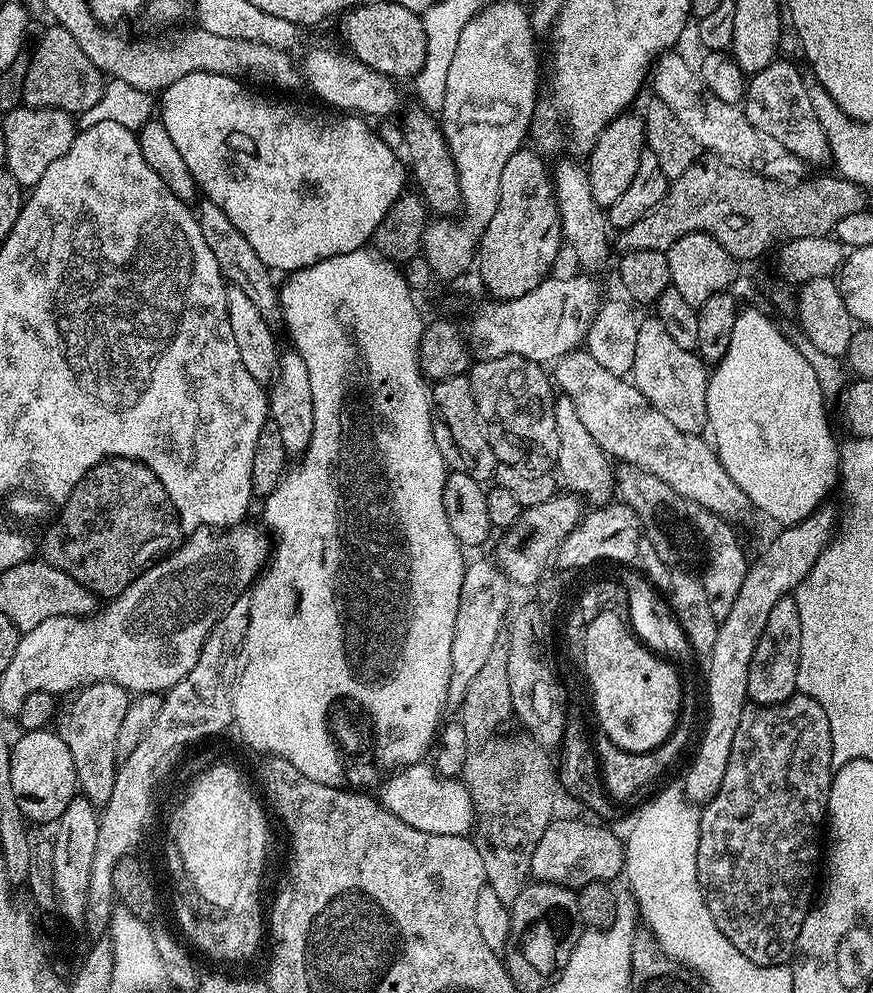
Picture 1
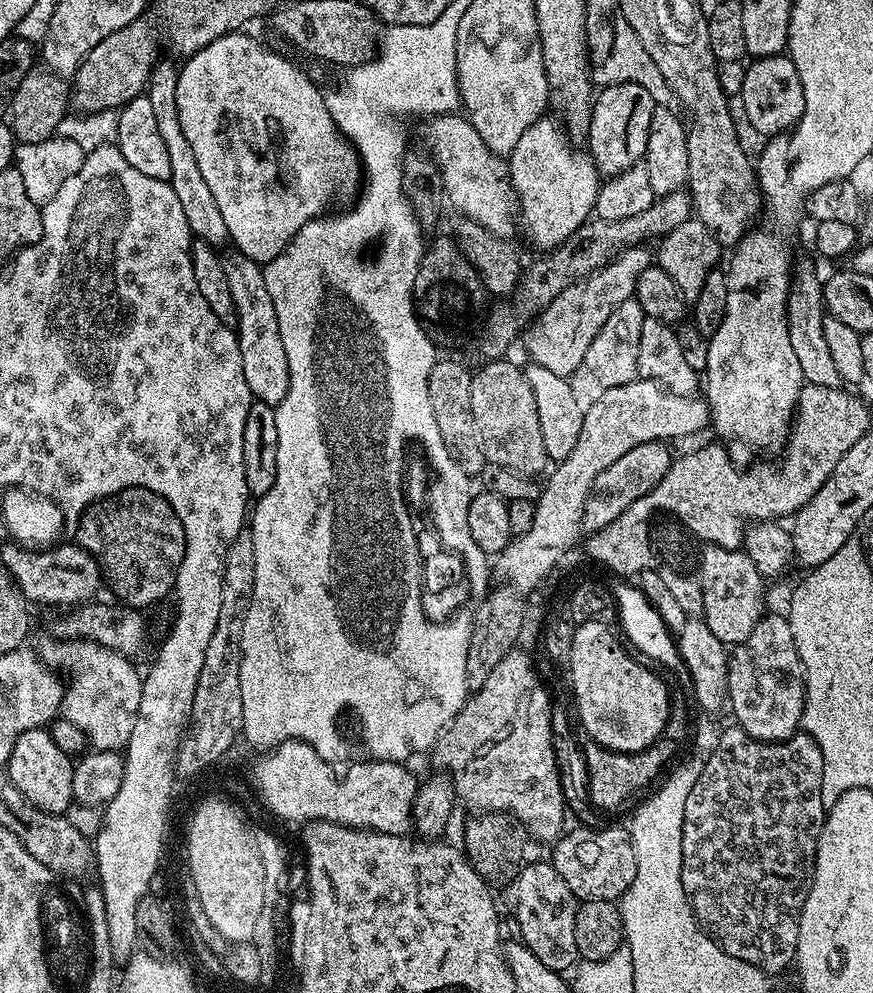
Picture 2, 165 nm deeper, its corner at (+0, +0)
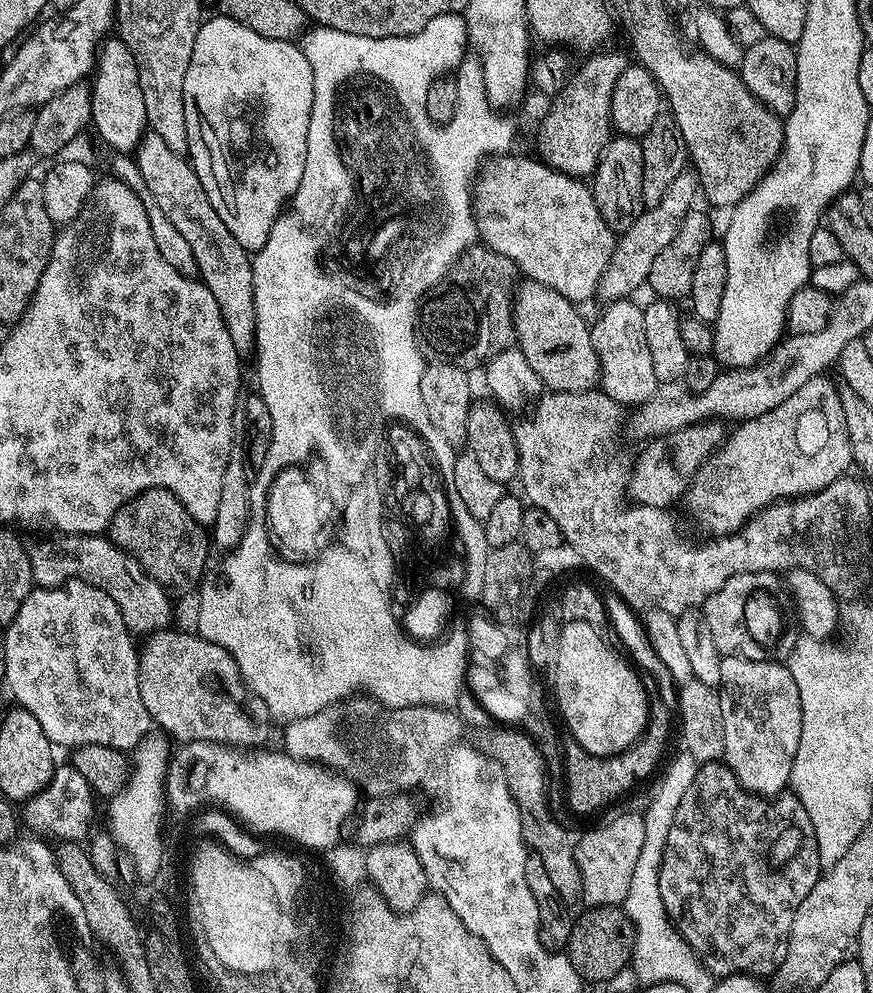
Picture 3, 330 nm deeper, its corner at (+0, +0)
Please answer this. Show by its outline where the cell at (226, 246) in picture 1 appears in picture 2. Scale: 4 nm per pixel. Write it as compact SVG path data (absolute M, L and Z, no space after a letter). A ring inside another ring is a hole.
M167 58L161 59L152 71L148 80L146 95L154 110L158 130L162 133L162 143L170 157L170 178L174 194L178 194L178 202L186 213L186 222L190 226L193 237L205 240L213 248L220 250L230 237L226 230L226 222L222 219L222 210L218 210L218 202L214 202L214 194L210 186L206 186L206 178L202 178L202 169L194 159L194 149L190 142L186 142L186 134L182 134L182 122L178 122L178 78L180 77L177 65L172 65Z

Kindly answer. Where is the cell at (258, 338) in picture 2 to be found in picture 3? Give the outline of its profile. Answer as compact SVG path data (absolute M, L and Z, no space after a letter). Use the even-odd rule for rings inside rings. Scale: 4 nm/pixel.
M149 130L140 139L134 159L142 174L143 191L150 197L151 203L158 205L162 214L170 218L170 223L189 243L199 279L203 280L210 294L214 294L218 310L222 310L222 322L226 322L226 330L230 330L234 350L241 354L251 353L256 347L252 256L242 246L238 246L238 238L234 238L234 234L226 230L226 222L222 222L222 218L218 218L218 210L210 206L210 198L206 198L206 190L202 190L202 182L185 153L175 152L166 144L165 139Z

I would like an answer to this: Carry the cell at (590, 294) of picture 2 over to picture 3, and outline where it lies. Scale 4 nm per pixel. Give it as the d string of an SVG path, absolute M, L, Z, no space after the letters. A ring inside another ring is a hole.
M685 170L678 174L678 178L674 178L674 182L670 182L670 187L666 190L662 202L658 202L658 206L645 208L634 222L634 226L619 233L614 254L600 279L599 299L604 299L604 302L626 300L635 297L635 292L647 285L654 258L658 258L658 253L674 239L674 234L678 234L682 218L686 218L686 214L697 203L696 196L698 200L697 177L691 171Z

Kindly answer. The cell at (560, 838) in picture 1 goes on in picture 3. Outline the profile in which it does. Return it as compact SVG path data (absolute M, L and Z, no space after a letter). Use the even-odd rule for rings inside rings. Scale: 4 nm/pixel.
M639 811L624 812L597 828L592 828L581 840L575 841L578 870L582 870L583 899L592 906L623 905L630 891L638 854L645 841L644 817Z

